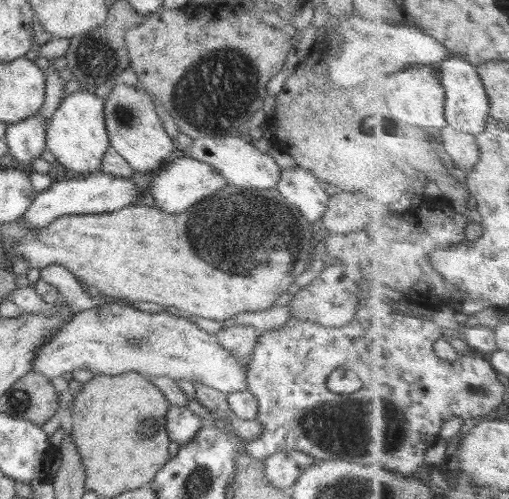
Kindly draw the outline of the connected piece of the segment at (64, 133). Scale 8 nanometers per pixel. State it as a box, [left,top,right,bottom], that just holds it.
[45,87,110,175]

